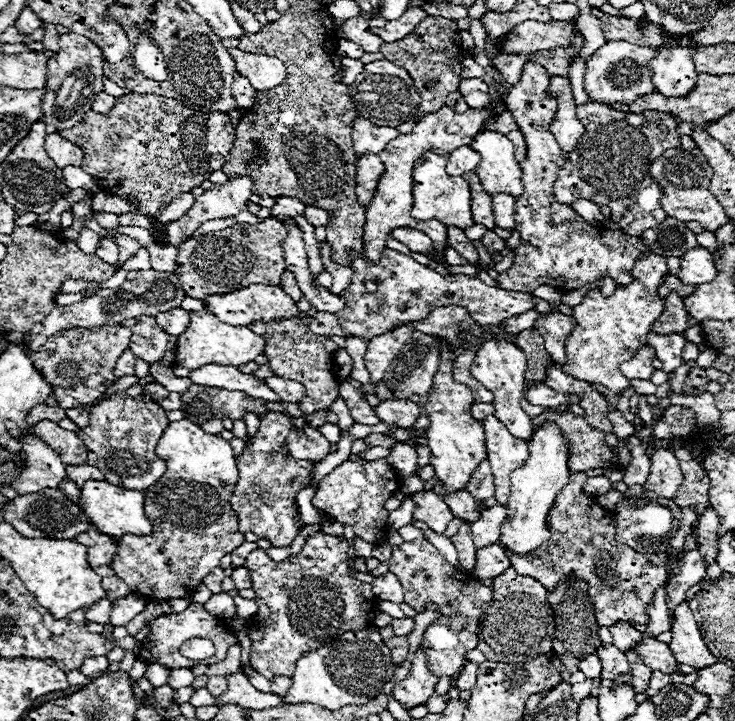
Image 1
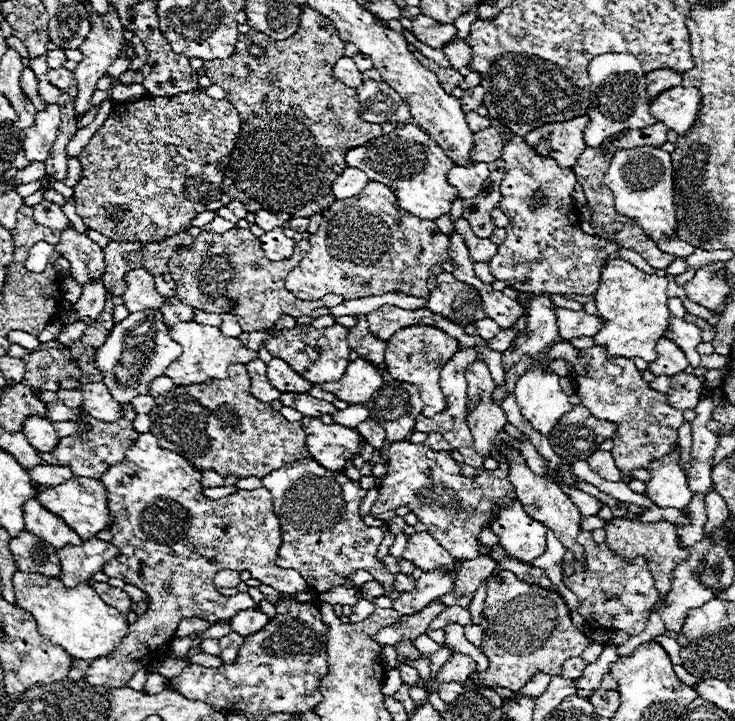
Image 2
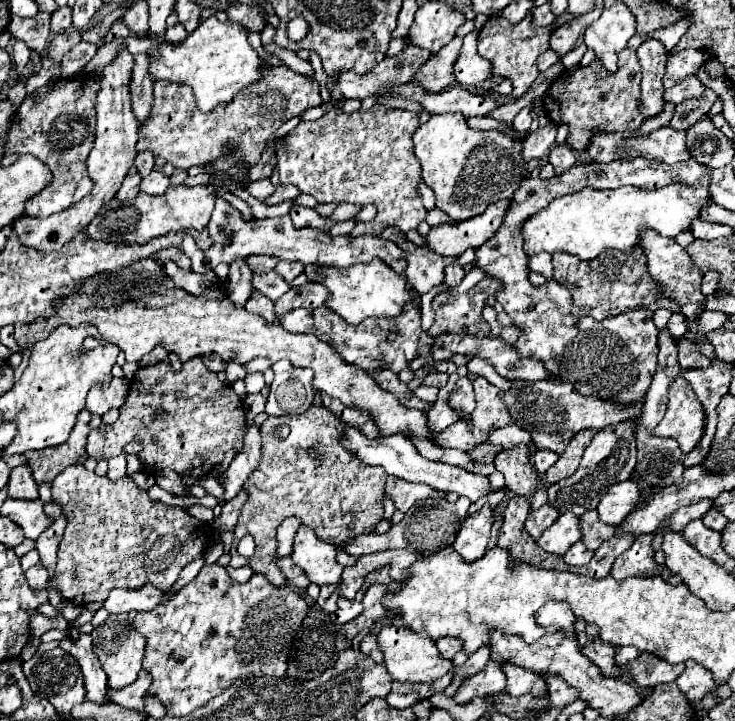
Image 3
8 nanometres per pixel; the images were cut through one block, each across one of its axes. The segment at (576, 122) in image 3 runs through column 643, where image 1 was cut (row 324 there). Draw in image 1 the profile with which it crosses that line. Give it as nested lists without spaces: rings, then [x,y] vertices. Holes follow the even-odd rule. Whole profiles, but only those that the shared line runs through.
[[[116,324],[104,328],[68,328],[50,336],[36,352],[34,366],[44,372],[46,380],[52,384],[58,404],[62,408],[76,408],[86,406],[98,400],[110,384],[114,384],[114,366],[120,354],[128,348],[130,342],[130,328]]]

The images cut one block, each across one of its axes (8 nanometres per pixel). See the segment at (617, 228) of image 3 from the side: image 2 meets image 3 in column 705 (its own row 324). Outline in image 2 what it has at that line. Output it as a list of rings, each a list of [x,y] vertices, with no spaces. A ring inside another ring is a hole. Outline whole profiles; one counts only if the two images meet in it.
[[[194,320],[192,322],[180,322],[174,328],[170,328],[170,336],[172,336],[172,340],[176,340],[184,348],[182,356],[176,362],[172,362],[164,372],[178,386],[200,384],[200,382],[206,382],[210,378],[224,378],[230,364],[248,364],[250,360],[258,358],[258,352],[246,348],[238,338],[224,336],[220,332],[220,328],[208,326],[208,324],[198,324]]]

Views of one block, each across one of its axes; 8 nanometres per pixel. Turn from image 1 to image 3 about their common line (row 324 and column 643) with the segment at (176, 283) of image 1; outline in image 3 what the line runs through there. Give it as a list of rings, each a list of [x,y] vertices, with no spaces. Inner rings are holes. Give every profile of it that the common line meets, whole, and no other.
[[[646,40],[638,48],[638,58],[642,66],[642,114],[646,118],[656,116],[664,104],[662,104],[662,76],[666,66],[666,48],[660,40]]]

